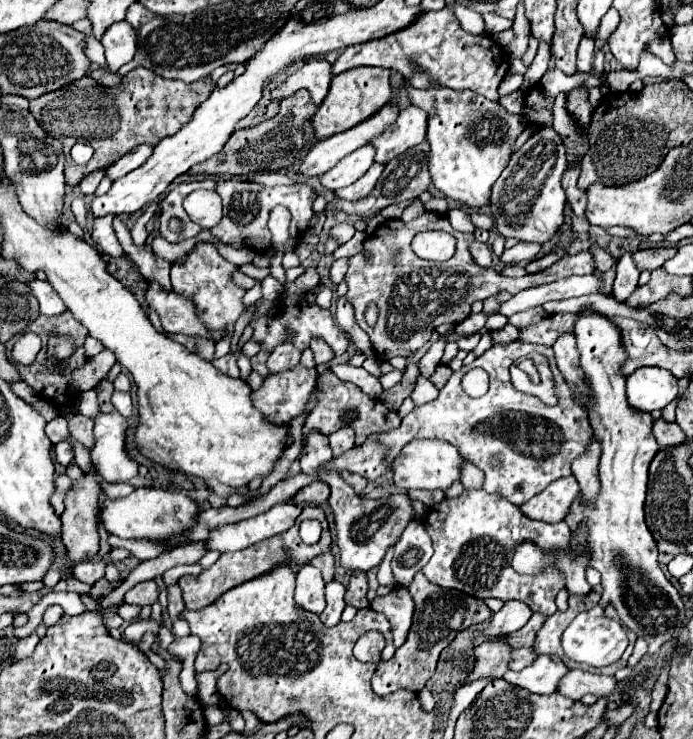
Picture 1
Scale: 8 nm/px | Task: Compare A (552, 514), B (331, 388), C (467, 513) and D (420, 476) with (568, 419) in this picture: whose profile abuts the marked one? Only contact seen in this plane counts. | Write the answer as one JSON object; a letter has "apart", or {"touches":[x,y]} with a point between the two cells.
{"A":{"touches":[544,488]},"B":{"touches":[380,434]},"C":{"touches":[500,496]},"D":{"touches":[430,438]}}

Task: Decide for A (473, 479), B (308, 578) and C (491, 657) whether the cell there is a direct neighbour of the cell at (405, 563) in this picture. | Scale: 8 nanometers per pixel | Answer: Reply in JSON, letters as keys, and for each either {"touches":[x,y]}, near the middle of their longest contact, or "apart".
{"A":"apart","B":"apart","C":"apart"}

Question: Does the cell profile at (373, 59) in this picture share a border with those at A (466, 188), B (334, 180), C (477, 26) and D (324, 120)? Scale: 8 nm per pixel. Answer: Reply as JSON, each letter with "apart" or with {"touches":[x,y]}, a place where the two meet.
{"A":{"touches":[473,92]},"B":"apart","C":{"touches":[462,27]},"D":{"touches":[362,66]}}

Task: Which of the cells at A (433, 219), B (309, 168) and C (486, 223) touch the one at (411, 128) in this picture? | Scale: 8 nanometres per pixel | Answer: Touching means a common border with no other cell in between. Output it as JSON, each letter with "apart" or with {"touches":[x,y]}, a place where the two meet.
{"A":"apart","B":{"touches":[385,127]},"C":"apart"}

